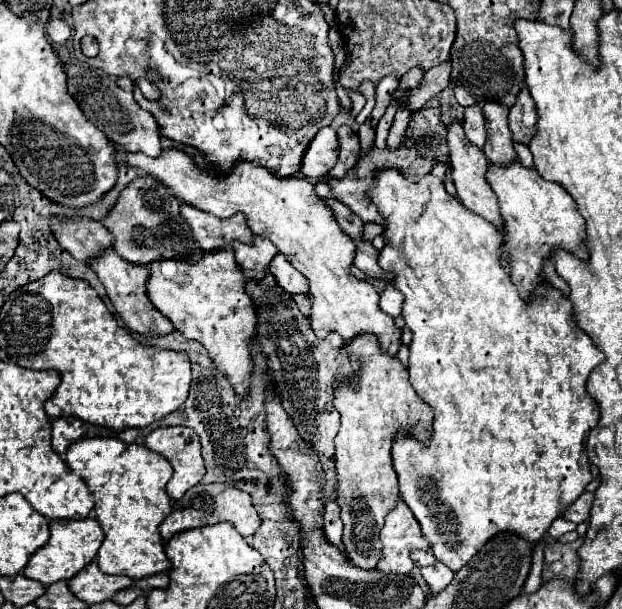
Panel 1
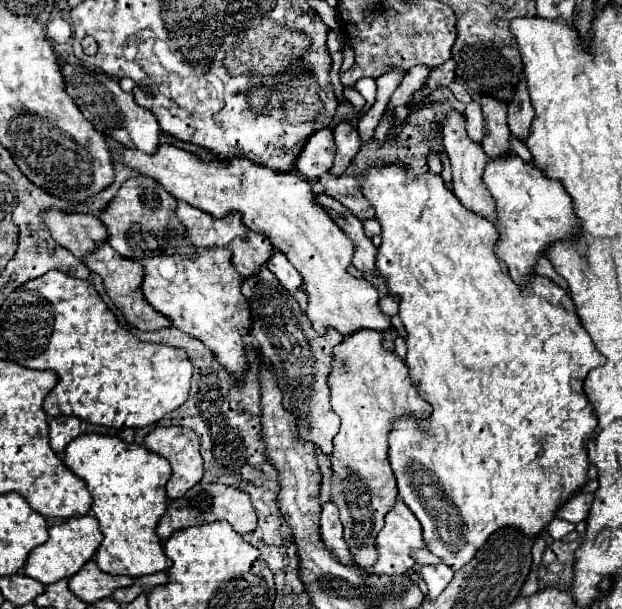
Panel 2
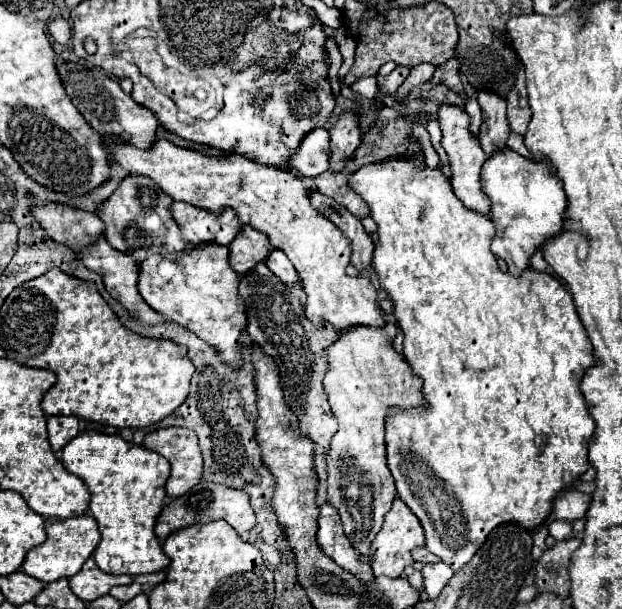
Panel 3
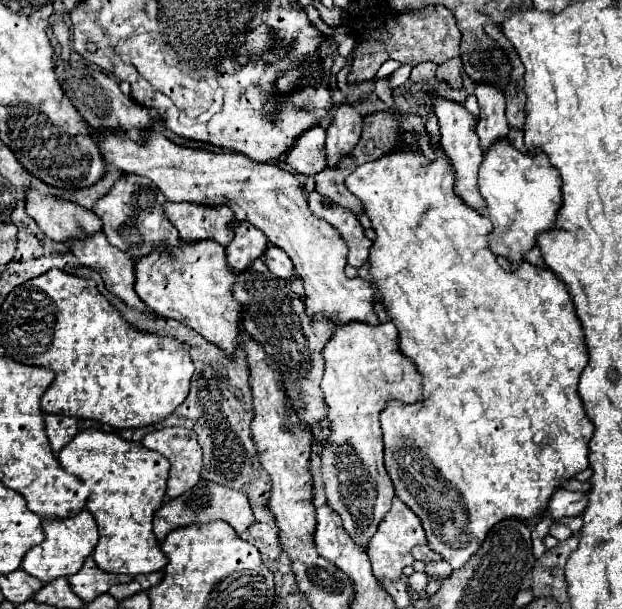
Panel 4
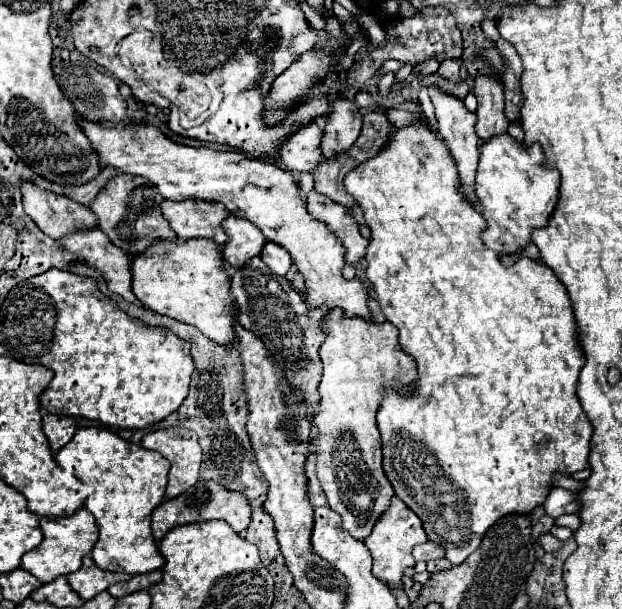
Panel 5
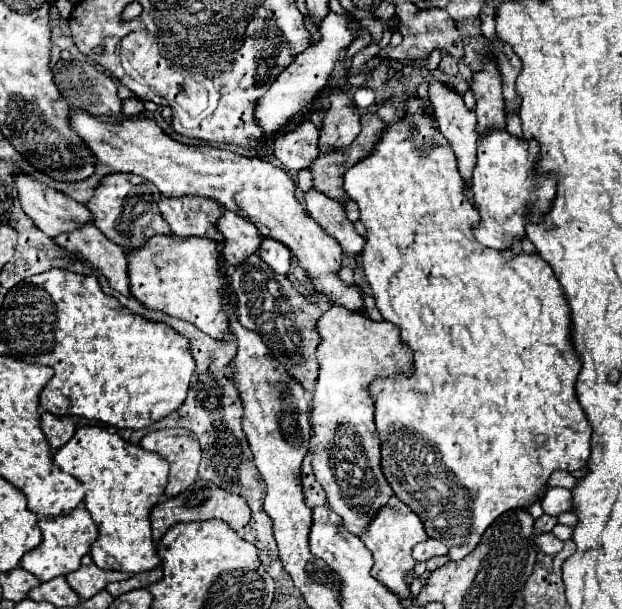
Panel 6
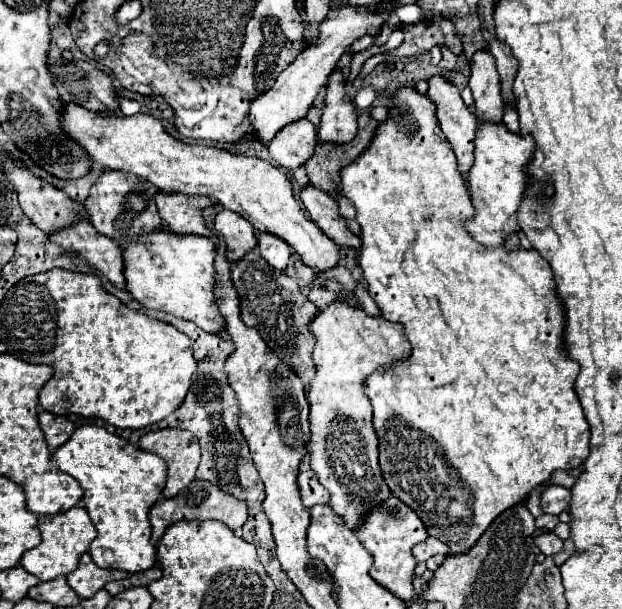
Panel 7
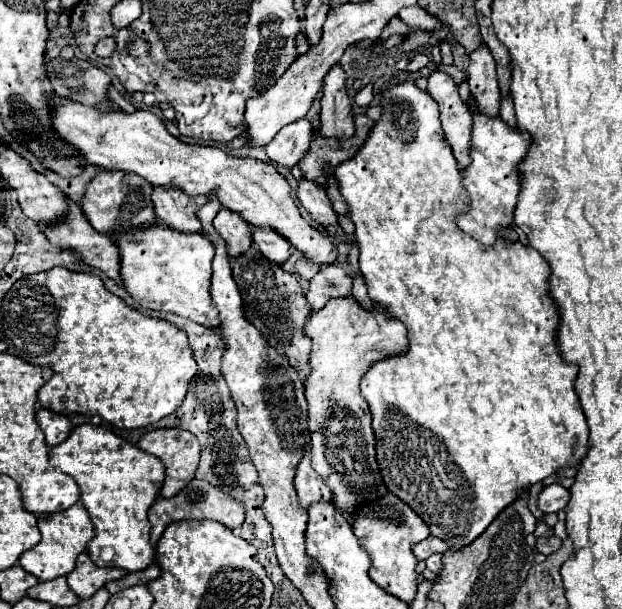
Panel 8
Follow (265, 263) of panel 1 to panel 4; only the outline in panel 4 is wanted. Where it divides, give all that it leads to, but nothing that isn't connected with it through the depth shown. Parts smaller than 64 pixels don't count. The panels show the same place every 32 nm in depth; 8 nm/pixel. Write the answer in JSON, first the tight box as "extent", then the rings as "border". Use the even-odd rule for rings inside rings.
{"extent":[226,222,268,272],"border":[[[236,222],[236,224],[240,224],[240,228],[236,230],[232,242],[226,246],[226,256],[234,272],[244,272],[254,264],[254,260],[266,254],[268,238],[258,228],[252,228],[250,224],[244,222]]]}

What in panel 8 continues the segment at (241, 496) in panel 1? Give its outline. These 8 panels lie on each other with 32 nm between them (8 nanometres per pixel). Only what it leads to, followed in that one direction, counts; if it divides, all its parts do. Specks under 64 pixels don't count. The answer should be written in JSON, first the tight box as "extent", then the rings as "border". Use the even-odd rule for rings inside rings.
{"extent":[150,480,246,546],"border":[[[192,480],[182,492],[178,492],[174,498],[158,498],[152,506],[150,506],[150,526],[152,526],[152,534],[150,534],[150,542],[156,546],[156,542],[160,540],[164,528],[172,522],[178,520],[216,520],[216,522],[224,522],[228,528],[238,528],[244,518],[246,518],[246,508],[244,504],[236,502],[232,496],[224,494],[220,488],[208,484],[208,482],[200,482],[200,480]]]}

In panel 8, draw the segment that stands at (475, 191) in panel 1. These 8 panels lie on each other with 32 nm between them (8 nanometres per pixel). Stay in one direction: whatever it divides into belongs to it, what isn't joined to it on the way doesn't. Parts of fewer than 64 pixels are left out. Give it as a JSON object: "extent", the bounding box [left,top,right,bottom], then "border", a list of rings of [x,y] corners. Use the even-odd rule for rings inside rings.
{"extent":[428,72,472,170],"border":[[[444,72],[430,74],[428,94],[438,102],[444,136],[454,150],[458,168],[464,170],[470,164],[472,112],[468,112],[468,106],[464,106],[454,80]]]}

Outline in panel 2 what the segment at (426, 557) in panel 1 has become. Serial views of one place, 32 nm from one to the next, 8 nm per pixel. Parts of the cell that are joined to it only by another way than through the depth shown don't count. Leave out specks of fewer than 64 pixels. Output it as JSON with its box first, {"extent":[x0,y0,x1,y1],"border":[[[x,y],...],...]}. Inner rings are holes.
{"extent":[412,548,440,564],"border":[[[422,548],[422,550],[412,550],[412,558],[414,558],[414,562],[418,562],[418,564],[438,564],[440,560],[430,552],[430,550],[426,550],[426,548]]]}

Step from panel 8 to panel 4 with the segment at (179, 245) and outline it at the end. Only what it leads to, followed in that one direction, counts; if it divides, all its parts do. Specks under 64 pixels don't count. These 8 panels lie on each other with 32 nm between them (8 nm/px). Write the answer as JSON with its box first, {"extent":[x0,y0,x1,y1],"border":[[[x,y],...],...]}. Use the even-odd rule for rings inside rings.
{"extent":[136,242,242,358],"border":[[[212,242],[182,244],[170,250],[168,262],[150,262],[140,258],[136,262],[136,292],[158,316],[172,318],[196,330],[202,338],[216,344],[228,358],[234,356],[240,344],[242,304],[234,300],[236,274],[228,268],[226,248]]]}

